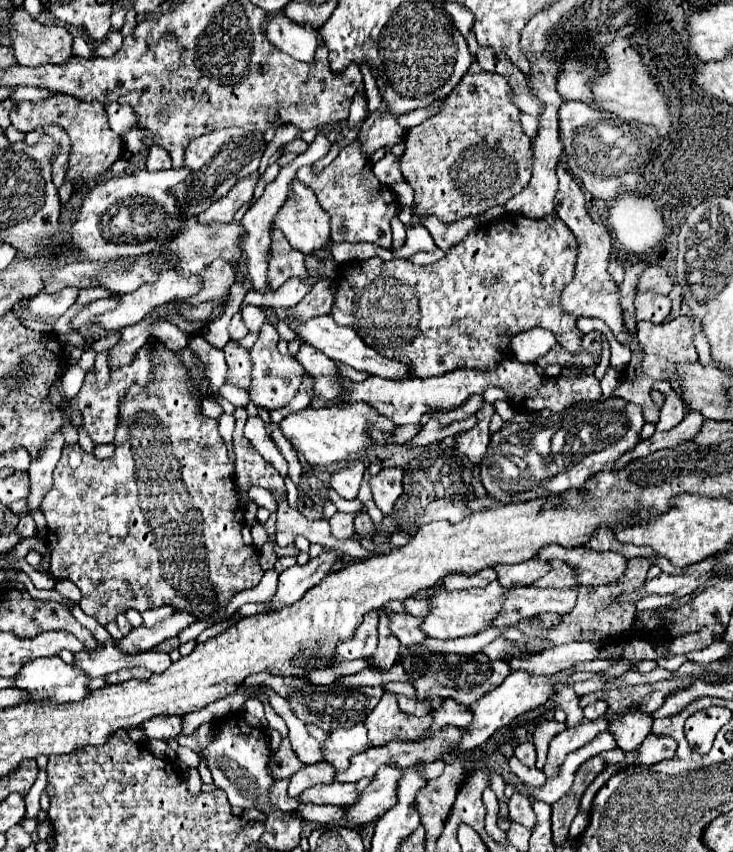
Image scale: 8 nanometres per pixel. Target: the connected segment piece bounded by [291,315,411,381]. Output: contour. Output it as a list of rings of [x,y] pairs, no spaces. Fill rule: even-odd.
[[[321,315],[321,317],[315,317],[303,325],[297,325],[293,323],[291,325],[295,329],[295,333],[299,333],[299,337],[313,345],[315,349],[323,351],[327,357],[331,357],[333,361],[339,361],[339,363],[345,363],[357,371],[367,371],[369,375],[377,375],[377,377],[385,377],[385,379],[391,379],[391,381],[405,381],[405,379],[411,379],[409,377],[409,369],[405,369],[405,365],[397,365],[397,361],[389,361],[385,357],[381,357],[375,349],[371,349],[369,345],[365,345],[361,341],[361,337],[349,329],[349,327],[341,327],[333,321],[331,315]]]

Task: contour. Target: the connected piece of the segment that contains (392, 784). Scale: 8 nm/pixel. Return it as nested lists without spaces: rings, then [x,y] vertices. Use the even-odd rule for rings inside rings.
[[[383,765],[359,801],[347,807],[347,819],[357,827],[379,819],[389,807],[397,803],[397,781],[401,779],[401,773],[403,769],[399,765]]]

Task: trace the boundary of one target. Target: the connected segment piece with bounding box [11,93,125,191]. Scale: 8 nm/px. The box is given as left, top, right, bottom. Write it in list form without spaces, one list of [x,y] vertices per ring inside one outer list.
[[[57,93],[51,99],[39,103],[27,103],[27,101],[17,103],[11,109],[11,123],[19,131],[33,131],[37,127],[47,127],[47,125],[59,125],[67,131],[71,139],[71,149],[69,149],[69,167],[65,171],[65,181],[69,181],[75,191],[95,185],[97,177],[105,175],[125,151],[123,139],[117,133],[113,133],[113,129],[109,129],[105,105],[101,105],[99,101],[87,103],[87,101],[77,101],[75,97],[69,97],[65,93]]]

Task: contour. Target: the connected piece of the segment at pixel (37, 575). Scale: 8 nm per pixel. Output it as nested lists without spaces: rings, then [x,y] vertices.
[[[21,559],[21,561],[13,563],[13,567],[25,571],[37,589],[50,590],[54,588],[56,580],[51,575],[36,571],[31,565],[29,565],[29,563],[27,563],[27,561]]]

